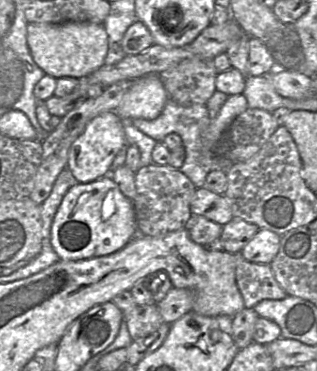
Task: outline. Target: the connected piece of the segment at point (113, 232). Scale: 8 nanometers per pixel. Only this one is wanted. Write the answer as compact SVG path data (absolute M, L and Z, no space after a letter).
M104 176L89 183L75 183L67 191L51 225L51 245L60 260L77 261L113 254L125 247L137 232L133 201L121 192L112 178Z

